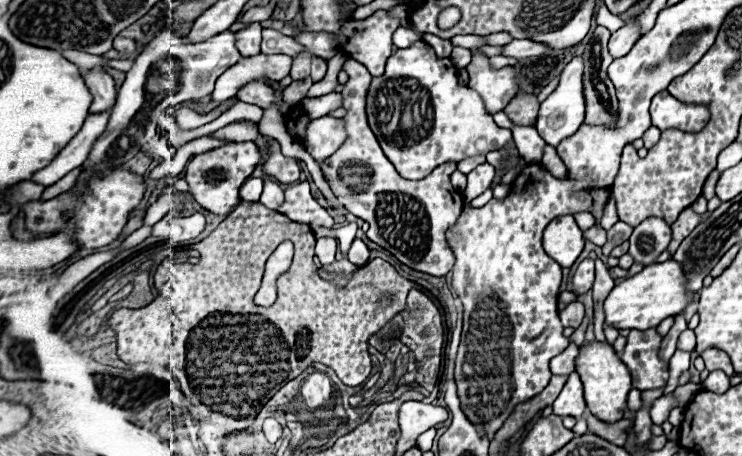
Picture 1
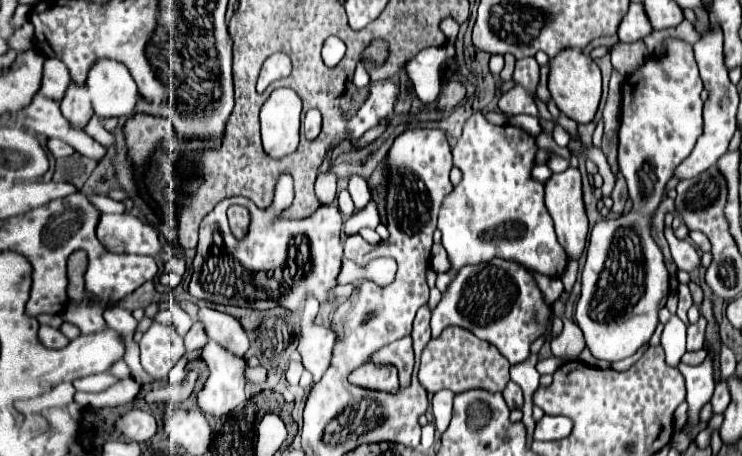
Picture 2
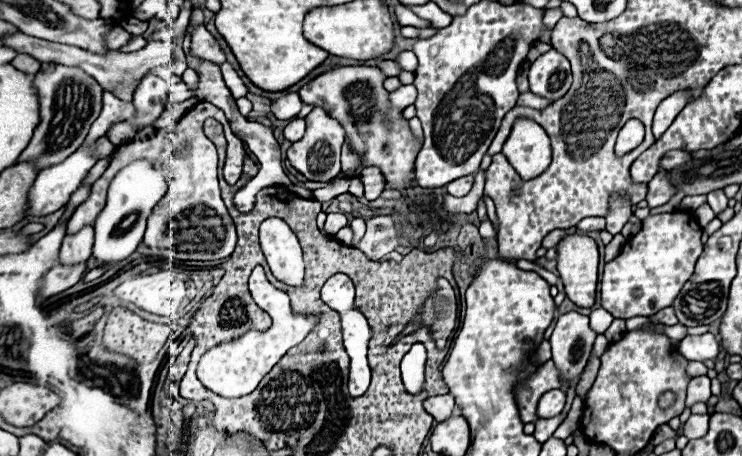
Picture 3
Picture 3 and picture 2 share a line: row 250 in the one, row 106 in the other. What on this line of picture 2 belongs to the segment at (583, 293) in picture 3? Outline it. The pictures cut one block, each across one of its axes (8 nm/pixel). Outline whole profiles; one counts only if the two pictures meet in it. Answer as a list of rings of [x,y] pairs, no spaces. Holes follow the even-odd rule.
[[[566,50],[560,52],[550,62],[550,78],[548,78],[548,90],[552,94],[552,100],[560,108],[562,114],[572,118],[578,124],[588,124],[594,120],[600,96],[602,96],[602,76],[596,62],[578,50]]]

